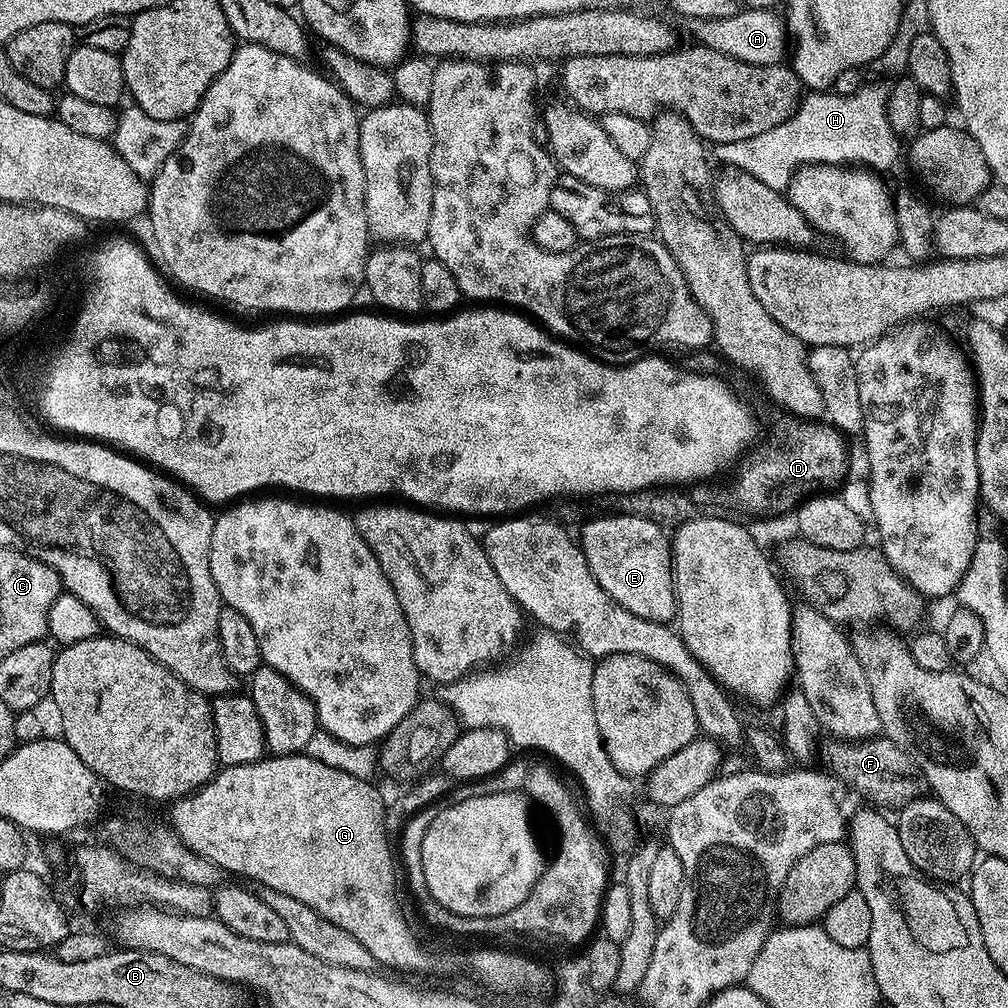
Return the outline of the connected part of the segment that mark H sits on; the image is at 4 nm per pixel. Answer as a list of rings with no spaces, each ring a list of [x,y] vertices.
[[[868,82],[849,96],[837,96],[831,90],[809,91],[789,120],[774,126],[774,130],[766,130],[766,134],[754,138],[715,145],[714,152],[718,159],[725,160],[725,165],[742,170],[777,190],[787,189],[792,173],[801,164],[852,164],[856,156],[864,162],[877,160],[880,164],[899,156],[901,159],[901,141],[890,130],[886,114],[888,89],[887,83]]]

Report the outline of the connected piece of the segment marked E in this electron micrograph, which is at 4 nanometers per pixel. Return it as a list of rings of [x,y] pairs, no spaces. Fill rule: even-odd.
[[[600,514],[581,530],[580,536],[578,532],[578,543],[594,578],[598,578],[602,590],[606,590],[614,602],[626,606],[626,610],[630,610],[630,614],[638,614],[638,618],[672,622],[678,616],[676,578],[672,575],[672,545],[669,537],[664,537],[664,532],[661,525],[641,516]]]

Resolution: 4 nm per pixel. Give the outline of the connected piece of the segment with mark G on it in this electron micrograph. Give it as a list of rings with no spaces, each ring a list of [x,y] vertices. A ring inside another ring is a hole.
[[[307,754],[269,755],[252,764],[221,767],[191,796],[181,796],[171,805],[170,827],[191,852],[214,862],[225,873],[233,872],[236,878],[249,876],[257,880],[257,885],[306,902],[322,918],[330,918],[334,926],[354,934],[370,950],[377,965],[401,968],[404,972],[440,972],[443,958],[420,945],[396,901],[398,868],[392,865],[394,848],[388,845],[390,836],[384,827],[386,800],[374,785],[354,778],[354,774],[334,770],[334,766],[326,766],[326,762],[318,762]]]

